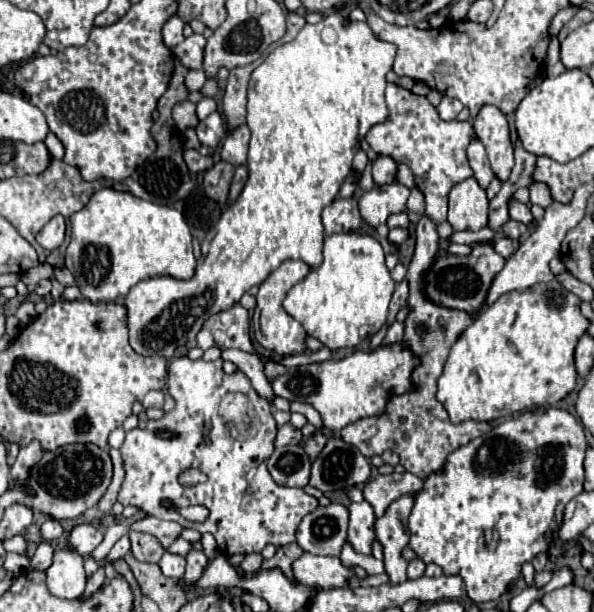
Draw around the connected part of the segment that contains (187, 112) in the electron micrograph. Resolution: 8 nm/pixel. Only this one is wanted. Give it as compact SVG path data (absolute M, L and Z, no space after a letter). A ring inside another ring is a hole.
M183 100L181 104L175 104L173 114L175 114L175 122L177 122L179 130L195 128L197 122L199 122L197 116L195 116L195 104L189 102L189 100Z

